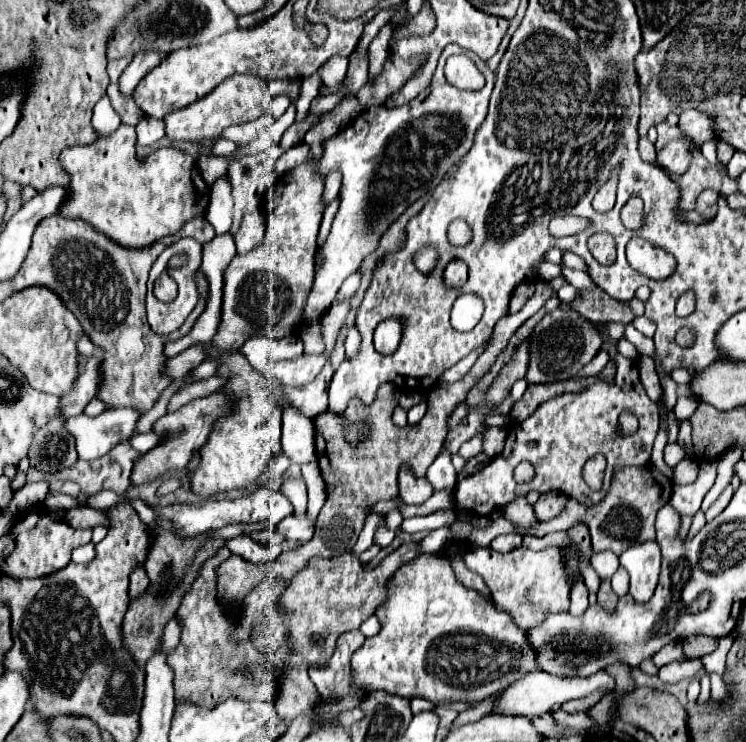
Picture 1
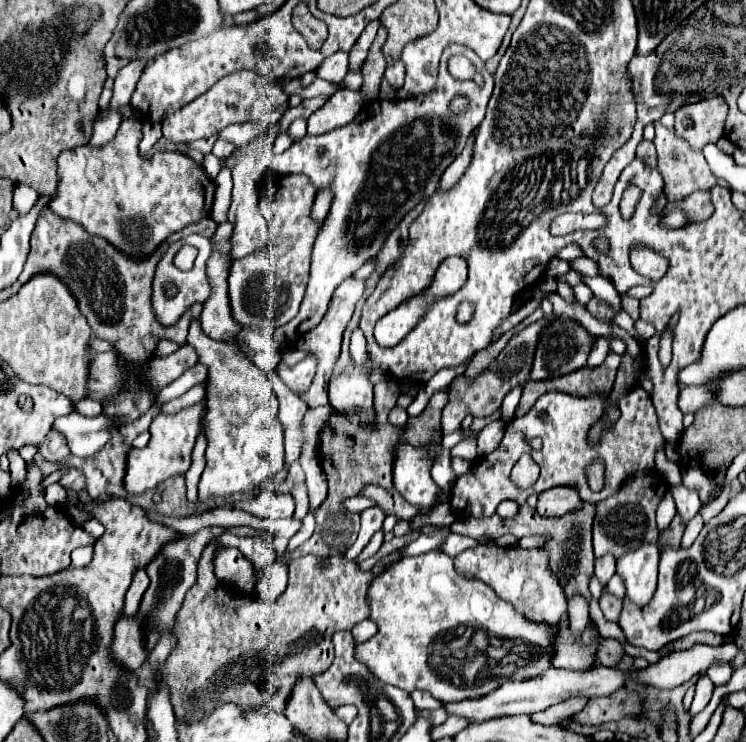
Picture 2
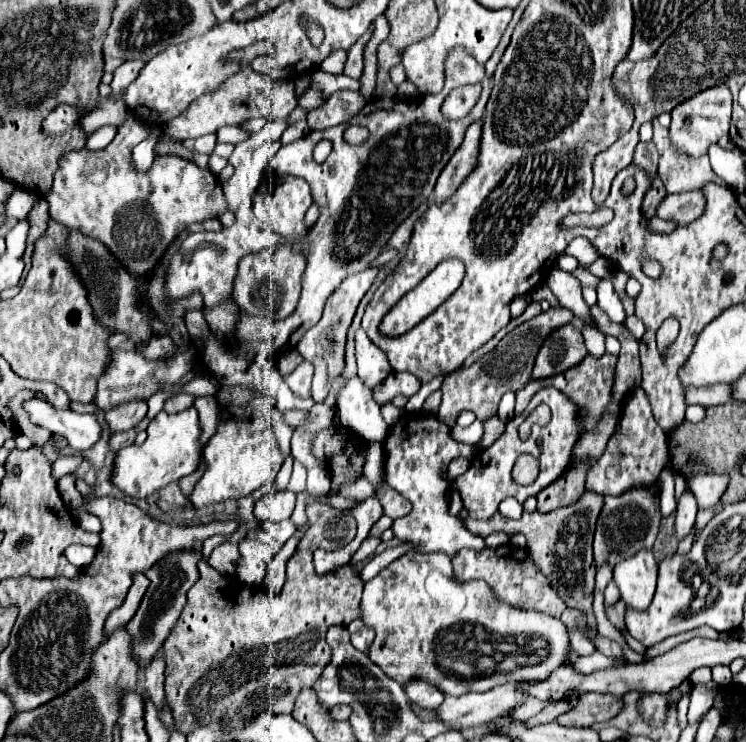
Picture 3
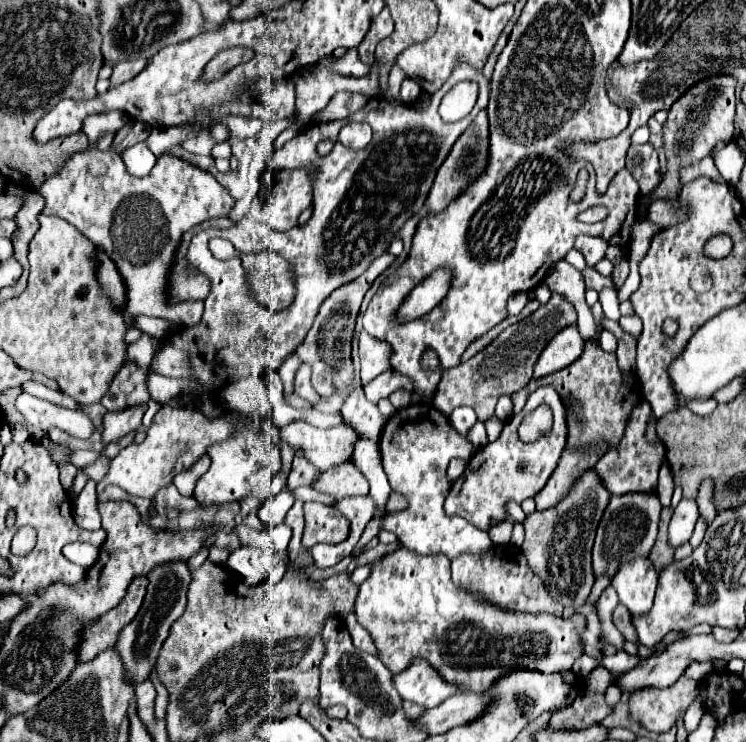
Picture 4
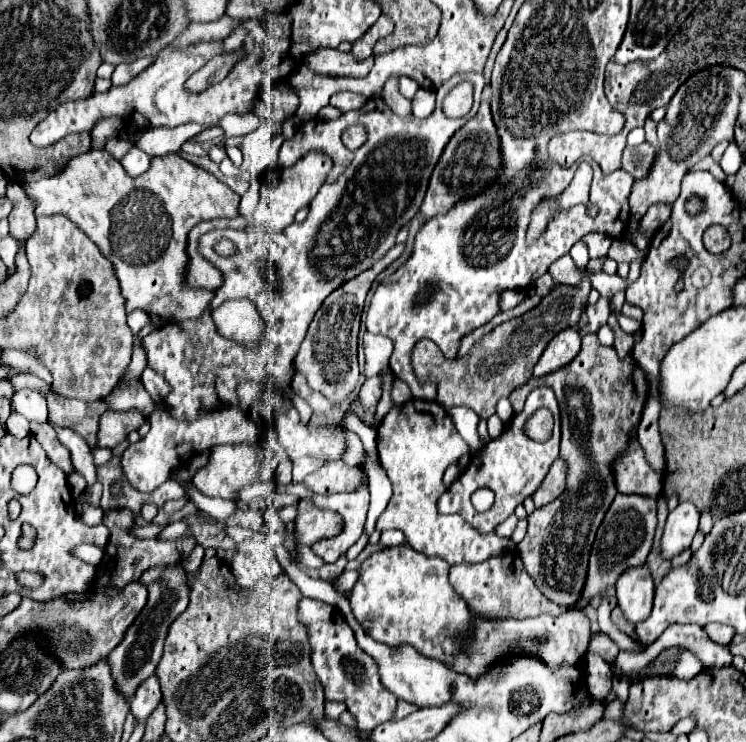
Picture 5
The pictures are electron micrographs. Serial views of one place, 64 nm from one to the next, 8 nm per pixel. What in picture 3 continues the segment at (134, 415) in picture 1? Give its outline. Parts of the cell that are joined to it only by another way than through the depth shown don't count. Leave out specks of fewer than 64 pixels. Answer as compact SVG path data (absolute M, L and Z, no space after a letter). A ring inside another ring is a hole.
M38 398L24 402L24 408L28 410L34 424L64 436L74 452L84 452L100 440L102 426L90 414L78 414L74 410L52 410L52 406L44 406L44 402Z

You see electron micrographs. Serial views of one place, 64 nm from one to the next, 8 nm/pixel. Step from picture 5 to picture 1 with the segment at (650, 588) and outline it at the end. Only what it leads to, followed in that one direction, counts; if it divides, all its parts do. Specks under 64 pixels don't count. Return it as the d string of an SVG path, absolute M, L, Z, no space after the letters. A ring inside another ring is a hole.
M638 542L620 554L620 566L630 574L630 594L636 602L652 598L660 574L660 546L658 542Z

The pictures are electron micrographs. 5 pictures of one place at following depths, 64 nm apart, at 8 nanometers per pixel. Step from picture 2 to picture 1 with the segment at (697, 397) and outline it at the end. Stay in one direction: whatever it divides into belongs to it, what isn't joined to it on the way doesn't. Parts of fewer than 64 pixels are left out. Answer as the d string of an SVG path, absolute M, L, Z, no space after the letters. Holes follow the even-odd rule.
M680 394L680 396L678 396L678 402L676 402L676 406L674 406L674 416L676 416L676 420L682 422L682 420L690 418L690 416L694 414L696 406L698 406L696 398L692 398L690 394Z

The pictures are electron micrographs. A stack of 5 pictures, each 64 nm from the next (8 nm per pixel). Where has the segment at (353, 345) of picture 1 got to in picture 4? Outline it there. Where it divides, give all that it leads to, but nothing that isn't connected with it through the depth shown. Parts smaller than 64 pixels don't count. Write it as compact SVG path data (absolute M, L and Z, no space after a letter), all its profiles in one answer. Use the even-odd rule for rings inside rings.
M364 330L360 332L358 342L360 342L360 378L362 378L362 386L366 386L378 374L390 368L390 350L388 344L376 342Z

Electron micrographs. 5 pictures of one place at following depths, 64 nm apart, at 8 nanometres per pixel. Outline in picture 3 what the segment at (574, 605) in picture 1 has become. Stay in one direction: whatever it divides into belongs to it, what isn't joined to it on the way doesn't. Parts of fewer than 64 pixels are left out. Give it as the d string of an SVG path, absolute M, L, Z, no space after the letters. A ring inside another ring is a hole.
M580 624L570 628L569 639L571 647L577 655L588 656L596 651L594 645L583 636Z

